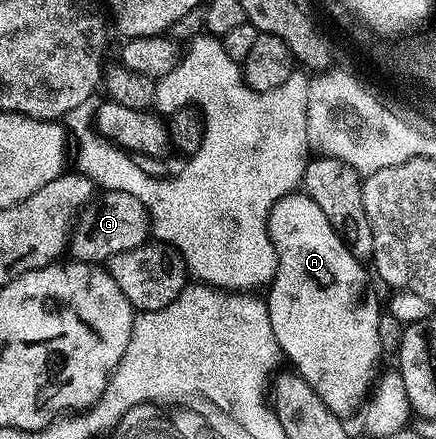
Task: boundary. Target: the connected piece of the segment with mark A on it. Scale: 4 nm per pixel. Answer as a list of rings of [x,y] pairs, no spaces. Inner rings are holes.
[[[296,192],[277,200],[271,215],[267,217],[267,231],[279,266],[275,269],[275,279],[269,283],[265,301],[280,351],[286,361],[288,358],[295,365],[292,367],[311,385],[313,392],[325,400],[325,408],[329,408],[329,412],[341,419],[350,419],[350,414],[355,409],[356,413],[366,403],[380,369],[379,358],[383,354],[381,340],[377,340],[381,299],[371,287],[368,267],[366,270],[363,267],[366,265],[353,256],[333,224],[325,220],[325,212],[317,208],[308,194]]]

